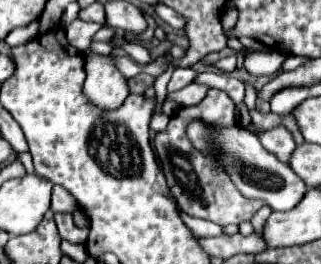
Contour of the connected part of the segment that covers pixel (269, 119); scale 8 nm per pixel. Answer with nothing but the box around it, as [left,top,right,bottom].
[250,111,302,143]

